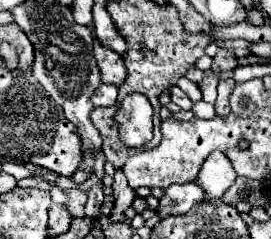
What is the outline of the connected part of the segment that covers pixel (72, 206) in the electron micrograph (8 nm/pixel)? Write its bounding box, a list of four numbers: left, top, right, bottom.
[64,187,88,219]

